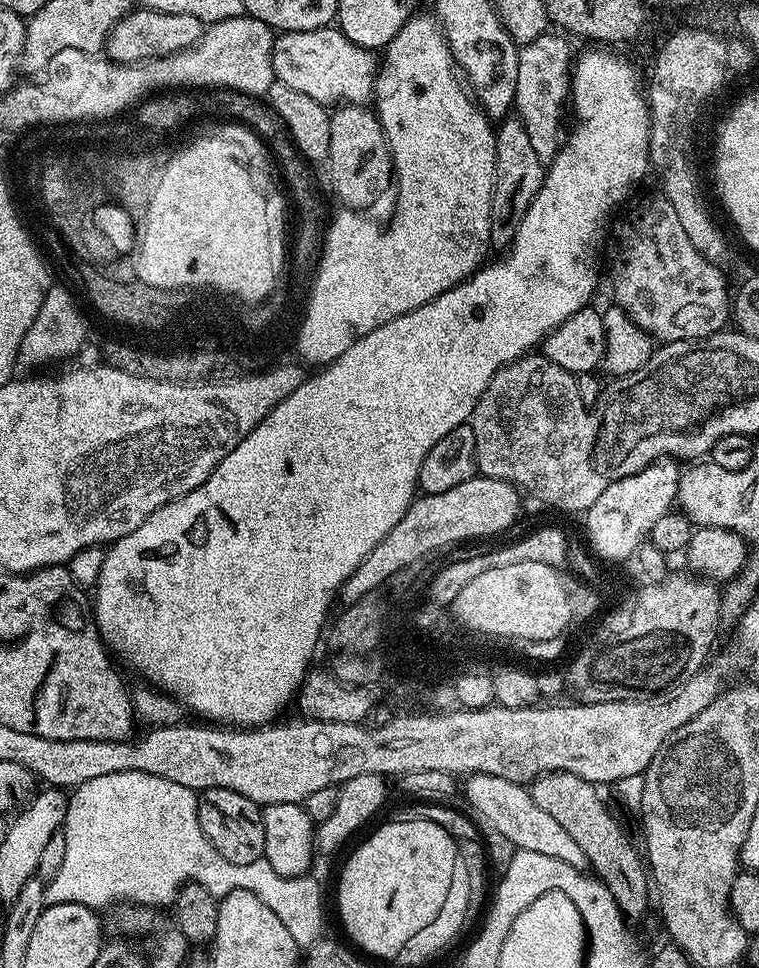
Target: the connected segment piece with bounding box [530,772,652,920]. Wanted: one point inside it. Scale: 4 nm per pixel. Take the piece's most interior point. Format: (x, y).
(575, 803)

